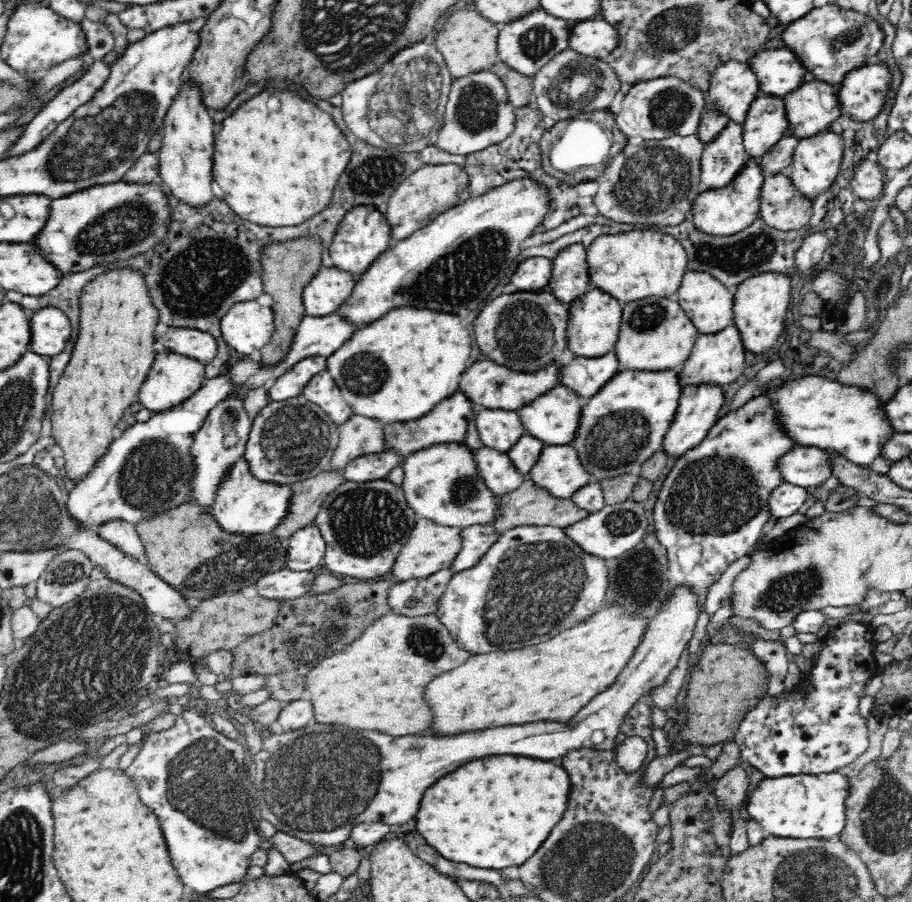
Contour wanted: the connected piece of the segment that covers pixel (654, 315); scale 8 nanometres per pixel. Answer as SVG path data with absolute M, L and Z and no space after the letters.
M648 297L622 305L622 324L614 350L620 361L620 371L657 371L666 368L680 370L692 354L700 331L688 318L676 297Z

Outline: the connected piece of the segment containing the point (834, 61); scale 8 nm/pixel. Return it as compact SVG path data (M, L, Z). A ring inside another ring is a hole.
M826 4L825 6L814 7L804 18L792 22L782 32L782 41L786 46L799 56L803 61L804 67L813 75L816 75L818 80L828 83L842 83L846 76L852 71L862 68L869 63L869 59L874 56L884 44L884 30L882 24L876 22L870 14L852 10L852 8L842 8L837 4Z

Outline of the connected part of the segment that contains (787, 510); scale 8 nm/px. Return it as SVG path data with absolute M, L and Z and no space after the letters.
M784 482L782 486L776 488L768 500L773 518L777 519L796 514L806 504L808 497L807 488Z

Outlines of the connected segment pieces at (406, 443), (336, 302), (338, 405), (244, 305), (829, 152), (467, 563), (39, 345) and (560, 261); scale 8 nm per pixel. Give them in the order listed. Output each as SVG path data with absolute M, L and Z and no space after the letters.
M464 392L452 394L448 400L442 400L428 416L404 423L387 424L386 439L390 441L392 450L398 453L411 454L414 451L428 448L438 443L464 443L468 424L475 420L474 401L470 400Z
M320 268L317 276L304 290L305 314L311 317L328 316L339 308L355 292L357 276L351 272L332 268Z
M327 369L312 376L301 394L317 404L338 426L347 422L353 415L352 407L344 399L340 387Z
M256 300L240 301L220 322L226 343L242 356L266 346L276 332L275 310Z
M826 129L822 133L806 137L801 140L798 149L794 154L794 163L790 167L782 170L792 178L794 185L810 199L825 194L834 184L840 175L846 151L844 135Z
M492 523L473 524L472 526L461 529L462 550L456 556L456 560L451 566L454 572L472 568L480 562L480 558L488 552L488 549L496 544L496 540L500 538L500 533L496 529L496 525Z
M46 307L31 314L32 340L29 350L39 355L56 356L66 350L72 336L70 317L63 309Z
M572 243L552 259L553 276L546 290L558 300L571 303L593 288L586 248L582 243Z

